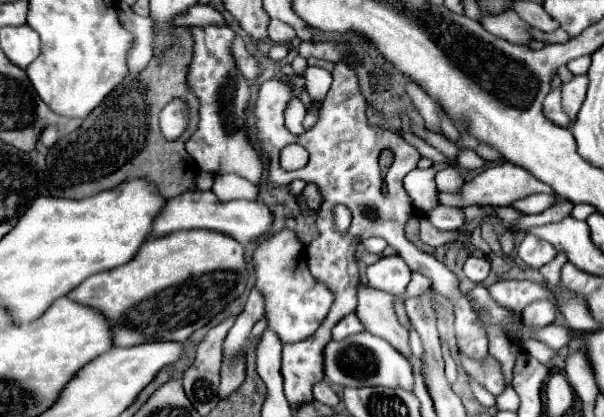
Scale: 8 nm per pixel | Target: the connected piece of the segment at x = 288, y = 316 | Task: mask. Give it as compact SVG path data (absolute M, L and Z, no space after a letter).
M284 229L276 235L262 237L256 243L252 267L256 275L256 289L260 289L266 297L264 317L268 319L268 329L278 333L282 343L296 343L310 337L324 321L332 305L332 293L326 289L326 285L316 283L308 273L304 247L296 239L294 231Z

